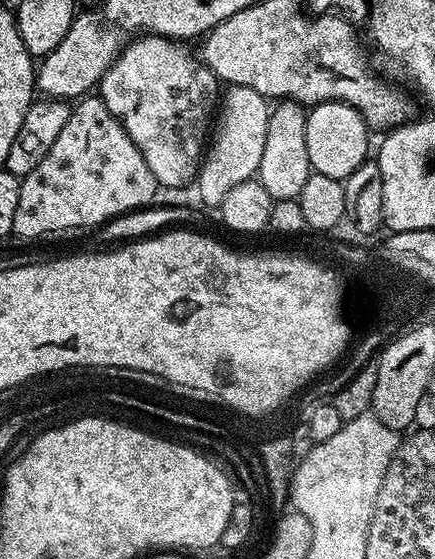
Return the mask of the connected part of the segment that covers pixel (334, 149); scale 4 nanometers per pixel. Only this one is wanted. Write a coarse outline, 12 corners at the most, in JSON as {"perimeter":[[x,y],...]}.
{"perimeter":[[351,105],[308,112],[314,172],[346,181],[368,160],[369,126]]}

